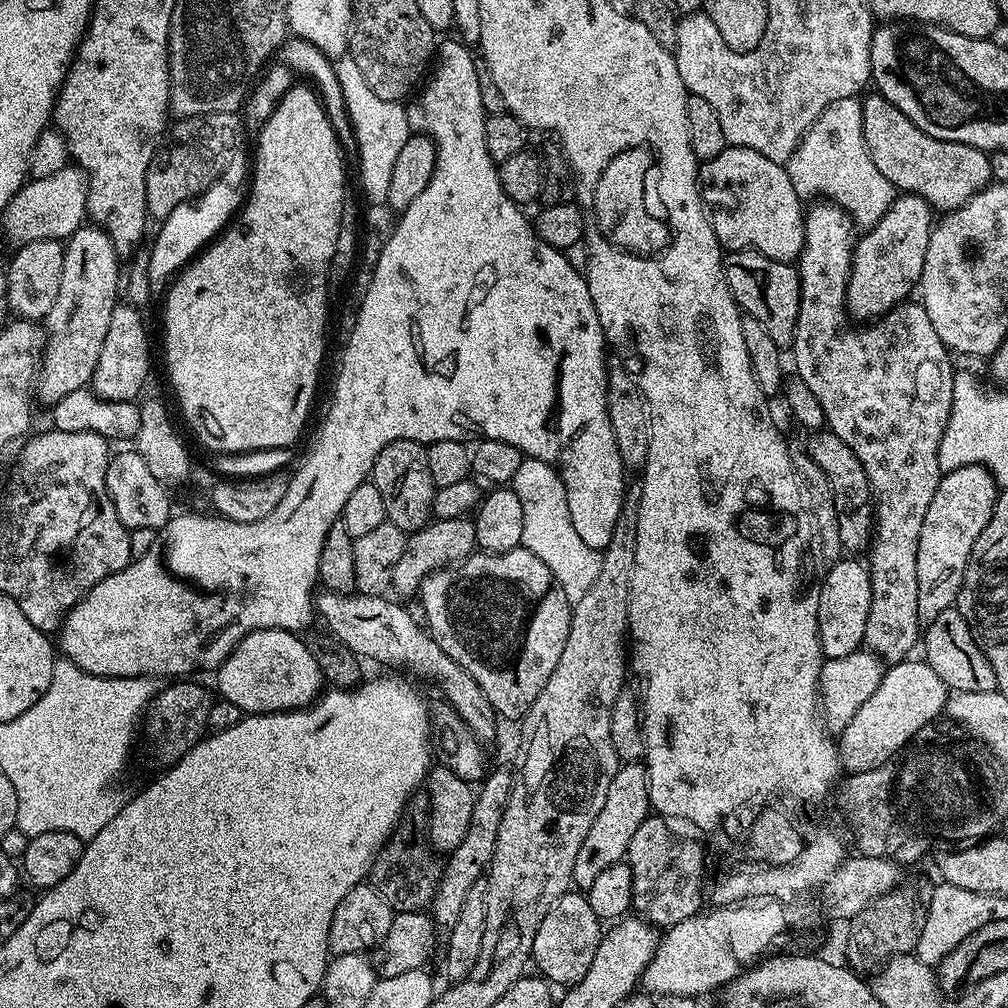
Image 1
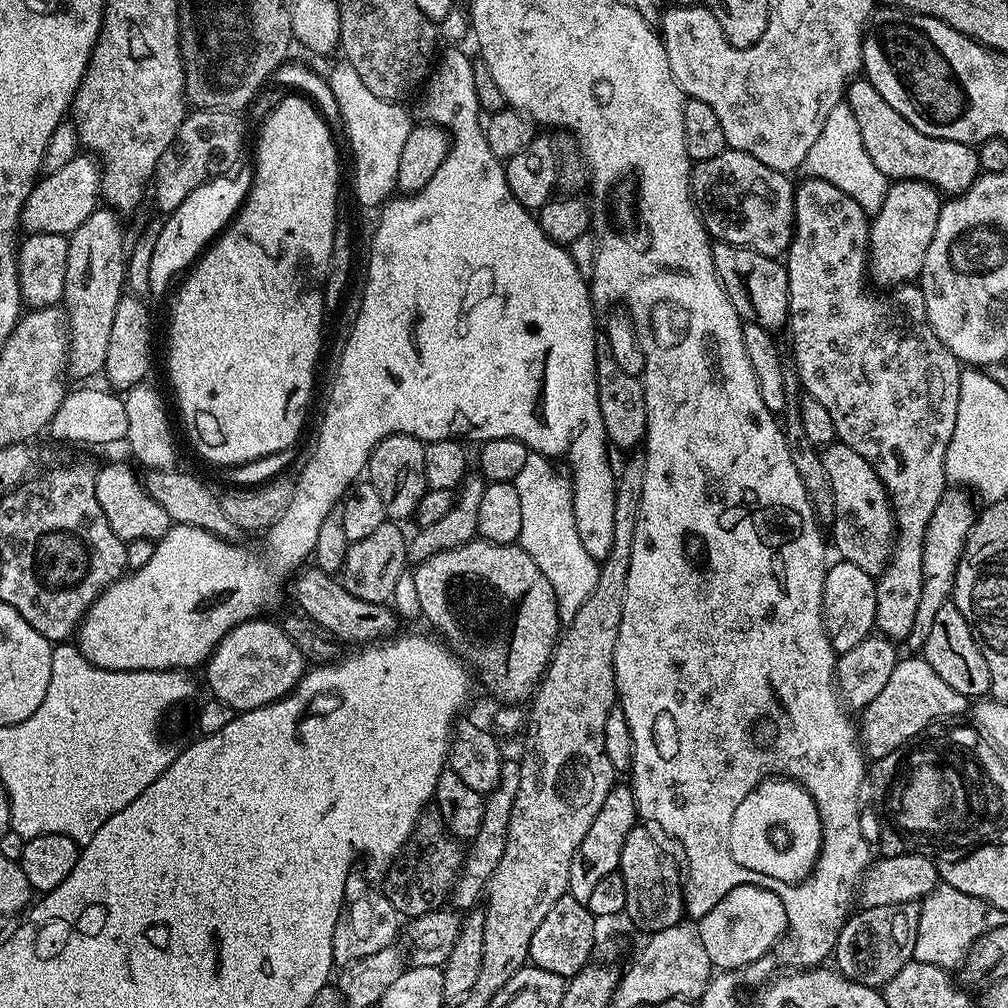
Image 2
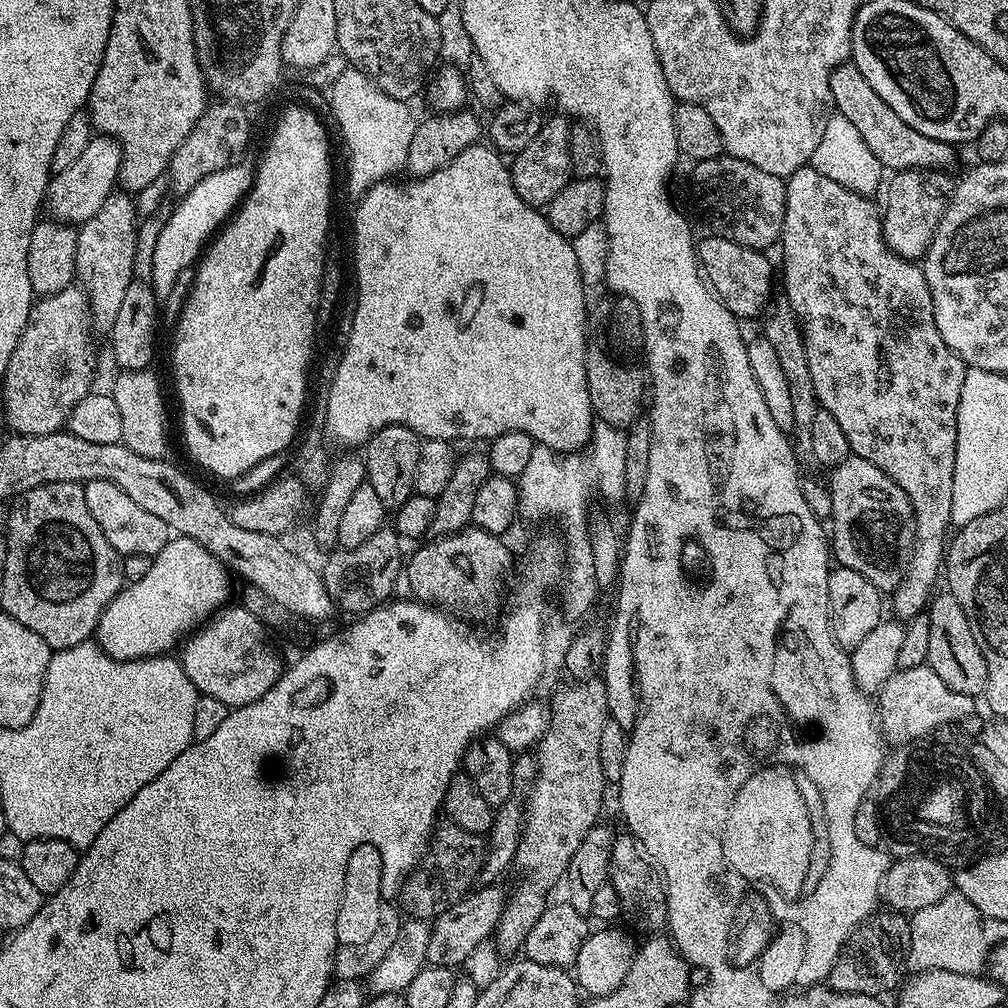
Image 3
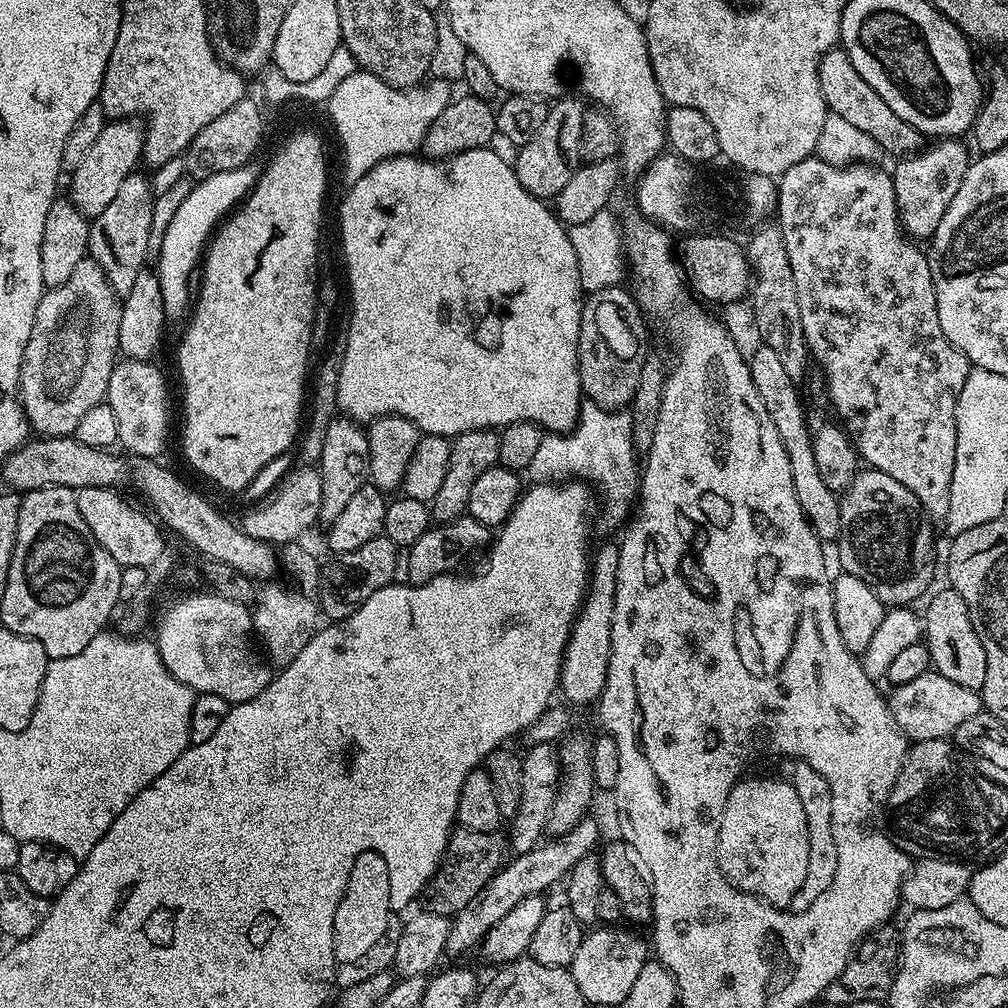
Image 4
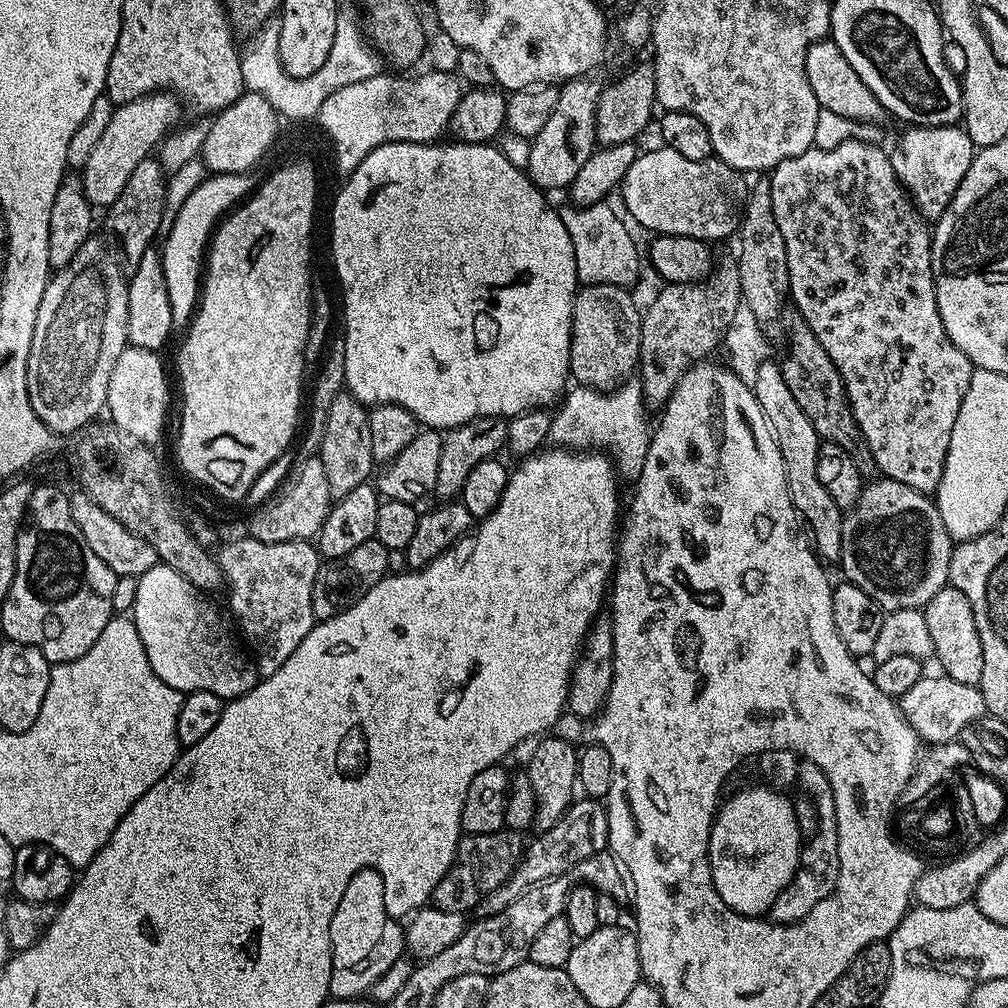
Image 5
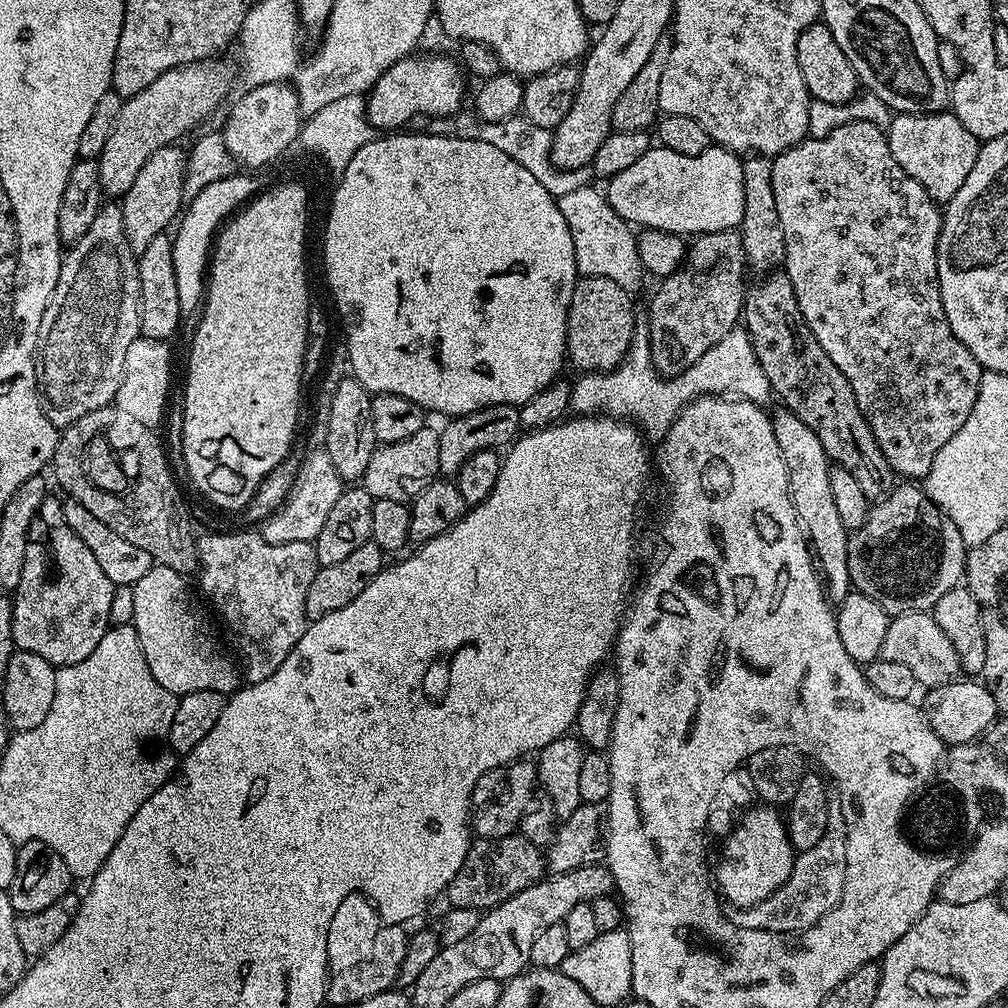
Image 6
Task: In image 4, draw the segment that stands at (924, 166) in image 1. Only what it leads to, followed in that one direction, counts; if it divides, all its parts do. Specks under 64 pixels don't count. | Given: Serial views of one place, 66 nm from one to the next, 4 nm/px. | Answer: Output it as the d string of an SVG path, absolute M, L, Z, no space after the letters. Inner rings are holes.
M837 46L828 51L820 60L818 66L818 86L822 86L822 98L826 102L829 113L851 122L858 130L870 134L874 142L885 152L893 152L893 157L903 158L911 156L923 149L926 144L925 137L910 122L898 118L882 98L878 98L878 90L858 74L854 62L845 54L843 47Z

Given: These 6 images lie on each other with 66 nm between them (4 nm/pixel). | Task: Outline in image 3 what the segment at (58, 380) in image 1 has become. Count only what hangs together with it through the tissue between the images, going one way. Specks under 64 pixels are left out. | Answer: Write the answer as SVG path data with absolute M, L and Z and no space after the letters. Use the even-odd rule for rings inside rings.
M114 190L102 202L98 214L86 223L79 225L78 254L76 255L76 280L88 296L88 307L97 329L104 334L111 333L114 318L122 307L122 297L126 286L130 286L135 277L135 248L138 217L136 204L131 195L123 190Z

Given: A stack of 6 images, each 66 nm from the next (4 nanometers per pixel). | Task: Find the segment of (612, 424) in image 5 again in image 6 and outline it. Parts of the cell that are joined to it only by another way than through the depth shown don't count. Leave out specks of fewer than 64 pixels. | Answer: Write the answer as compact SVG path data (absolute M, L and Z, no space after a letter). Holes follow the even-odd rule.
M740 326L733 328L730 334L726 334L726 338L722 338L722 342L706 350L698 362L677 376L665 378L657 372L650 354L647 331L637 330L632 335L632 345L624 355L624 361L614 370L586 372L577 377L576 384L574 380L568 393L573 413L581 416L603 414L613 418L630 418L631 423L645 437L654 439L654 442L663 440L681 408L698 396L727 394L764 406L767 405L768 396L770 398L773 395L770 382L752 349L752 341L748 339L747 331Z

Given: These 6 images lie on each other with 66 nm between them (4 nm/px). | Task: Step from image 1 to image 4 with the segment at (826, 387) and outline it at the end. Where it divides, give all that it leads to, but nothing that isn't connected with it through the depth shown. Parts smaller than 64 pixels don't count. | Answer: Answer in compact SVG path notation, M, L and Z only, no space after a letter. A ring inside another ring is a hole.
M813 154L807 160L790 166L790 170L786 170L778 178L774 216L786 242L786 258L790 258L790 270L794 272L794 290L798 292L798 310L802 313L802 330L808 350L811 359L815 363L817 360L824 371L824 380L828 383L828 396L840 415L839 423L851 437L851 443L855 445L859 459L867 467L882 470L882 474L890 474L890 478L902 482L902 486L906 486L906 490L910 490L914 498L918 498L929 517L940 522L950 510L950 482L954 478L956 457L956 407L958 394L962 394L962 386L968 377L970 365L967 358L948 341L946 334L942 334L942 322L938 322L936 291L925 249L920 249L916 245L919 243L901 228L892 177L887 171L883 172L876 167L880 166L872 162L857 162L843 166L831 164Z

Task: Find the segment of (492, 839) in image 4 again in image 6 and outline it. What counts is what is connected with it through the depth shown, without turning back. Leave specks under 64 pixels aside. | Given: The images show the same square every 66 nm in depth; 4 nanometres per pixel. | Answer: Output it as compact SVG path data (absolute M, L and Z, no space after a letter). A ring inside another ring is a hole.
M519 834L497 840L473 839L468 845L466 862L454 874L446 889L448 904L454 908L487 910L496 908L514 894L537 884L546 872L546 856L541 845Z

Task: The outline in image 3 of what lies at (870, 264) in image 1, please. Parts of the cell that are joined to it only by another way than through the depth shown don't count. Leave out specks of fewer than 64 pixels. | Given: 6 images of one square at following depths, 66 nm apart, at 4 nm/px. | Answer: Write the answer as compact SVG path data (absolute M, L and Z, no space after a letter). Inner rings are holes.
M911 168L905 172L893 171L887 177L886 191L883 193L884 204L882 200L884 241L899 256L916 262L928 251L954 188L954 180L948 175L949 173L944 170Z

